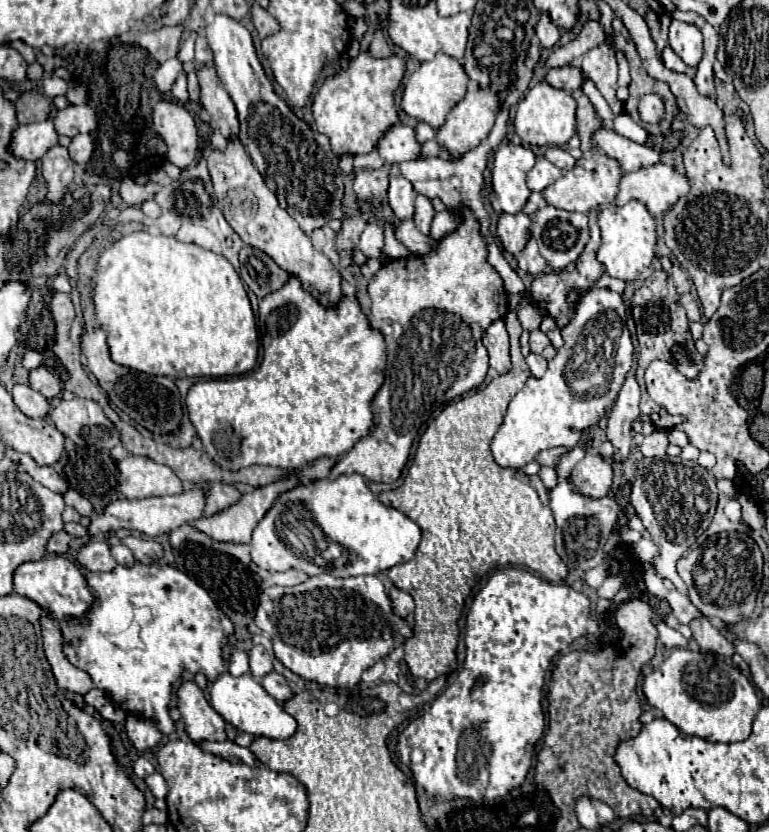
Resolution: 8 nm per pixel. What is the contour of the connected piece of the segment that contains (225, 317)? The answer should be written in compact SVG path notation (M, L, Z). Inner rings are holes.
M132 232L114 242L98 260L94 288L96 318L108 332L110 356L116 364L150 376L194 378L246 374L257 365L259 336L247 291L232 264L196 244L184 244L170 236Z

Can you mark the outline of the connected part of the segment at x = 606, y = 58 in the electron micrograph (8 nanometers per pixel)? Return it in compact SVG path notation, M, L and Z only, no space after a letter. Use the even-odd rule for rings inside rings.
M600 44L598 48L590 50L582 58L582 70L586 76L596 84L600 94L610 104L612 112L620 112L620 102L616 98L616 54L608 44Z

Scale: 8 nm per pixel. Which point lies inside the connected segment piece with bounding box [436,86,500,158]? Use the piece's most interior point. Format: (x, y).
(470, 121)

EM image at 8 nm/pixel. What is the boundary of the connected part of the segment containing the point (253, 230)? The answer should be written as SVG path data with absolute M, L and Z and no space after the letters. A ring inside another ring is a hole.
M228 138L226 150L214 150L210 154L208 170L212 172L214 192L228 224L246 244L264 250L280 268L298 276L306 292L316 296L322 304L336 304L344 296L338 270L322 252L314 250L310 238L300 230L298 222L278 206L276 196L266 188L260 172L238 138Z

